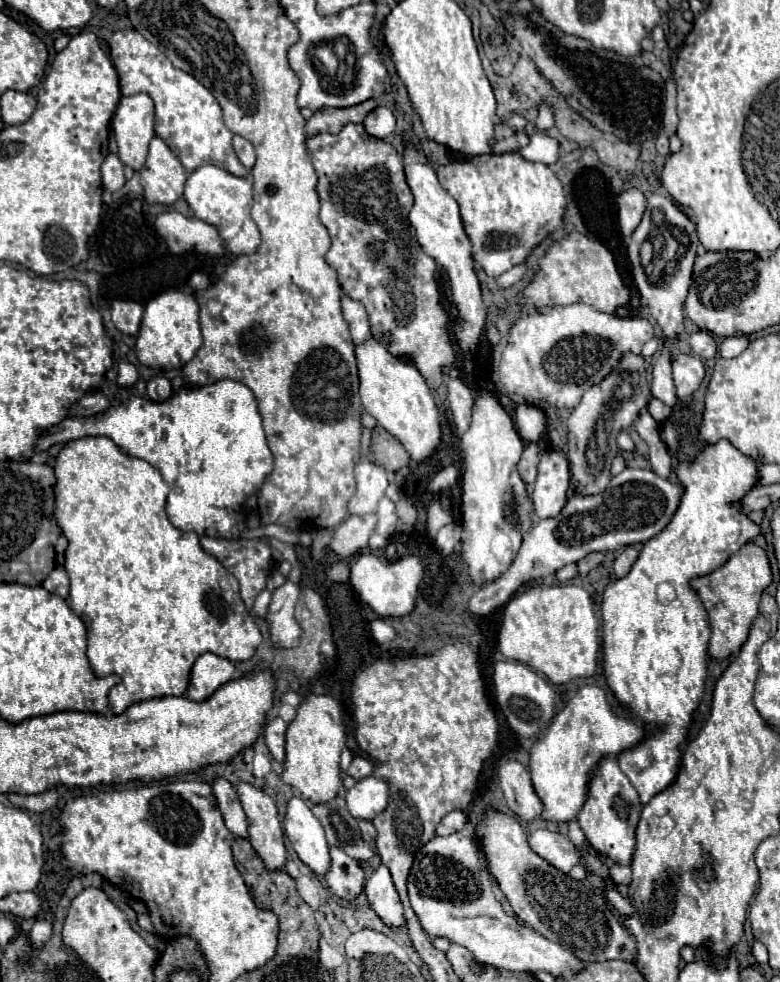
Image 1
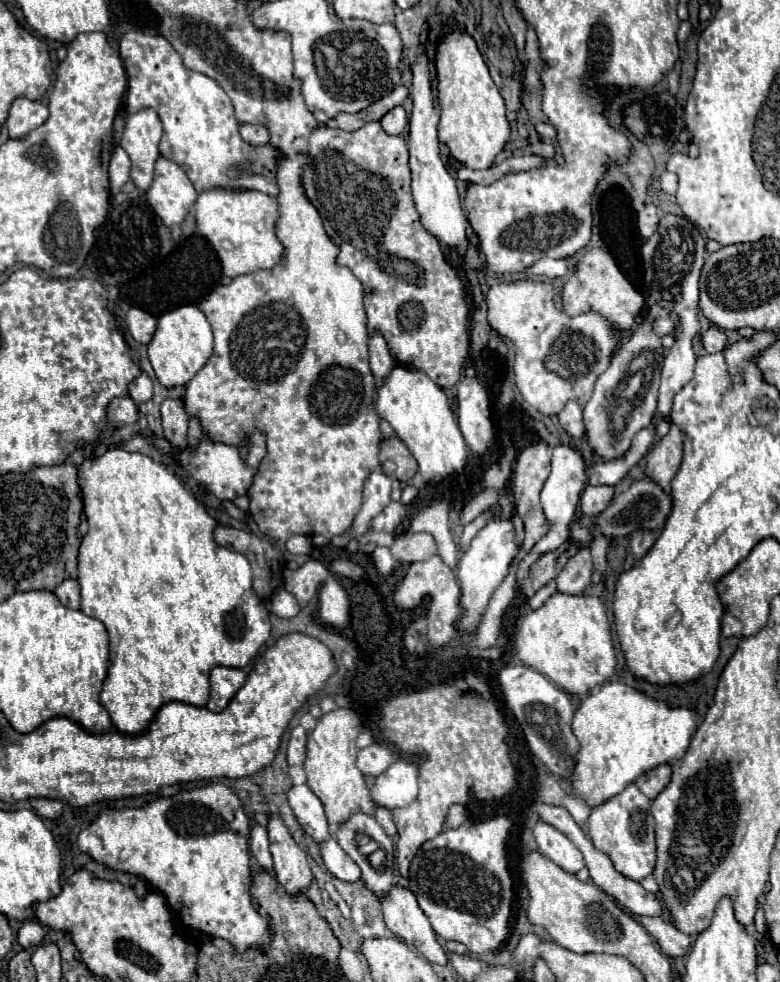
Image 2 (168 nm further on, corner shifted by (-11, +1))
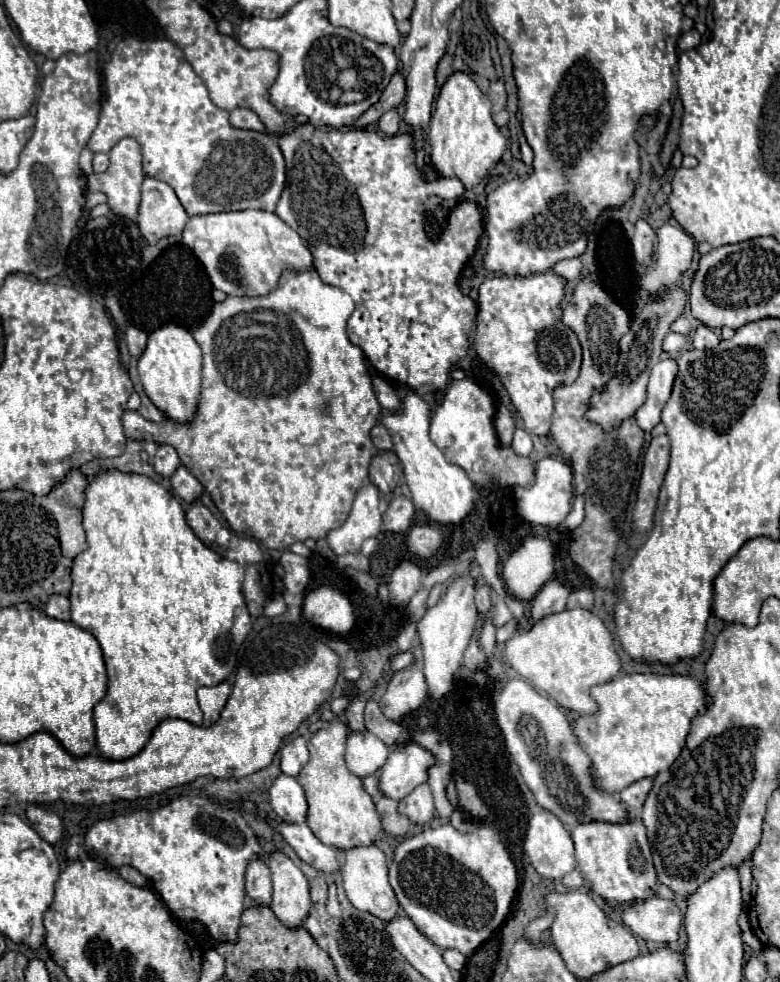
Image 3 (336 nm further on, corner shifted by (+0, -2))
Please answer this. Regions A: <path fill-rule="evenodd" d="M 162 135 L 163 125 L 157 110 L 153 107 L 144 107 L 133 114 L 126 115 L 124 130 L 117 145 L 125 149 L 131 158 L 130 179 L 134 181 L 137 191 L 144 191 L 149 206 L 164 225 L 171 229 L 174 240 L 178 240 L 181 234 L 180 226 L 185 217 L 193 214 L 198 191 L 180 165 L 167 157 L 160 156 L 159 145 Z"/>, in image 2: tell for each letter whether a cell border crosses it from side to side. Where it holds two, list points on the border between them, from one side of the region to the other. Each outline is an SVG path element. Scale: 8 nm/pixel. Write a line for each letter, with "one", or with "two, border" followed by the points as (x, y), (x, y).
A: two, border (159, 155), (154, 163), (152, 181), (144, 192)

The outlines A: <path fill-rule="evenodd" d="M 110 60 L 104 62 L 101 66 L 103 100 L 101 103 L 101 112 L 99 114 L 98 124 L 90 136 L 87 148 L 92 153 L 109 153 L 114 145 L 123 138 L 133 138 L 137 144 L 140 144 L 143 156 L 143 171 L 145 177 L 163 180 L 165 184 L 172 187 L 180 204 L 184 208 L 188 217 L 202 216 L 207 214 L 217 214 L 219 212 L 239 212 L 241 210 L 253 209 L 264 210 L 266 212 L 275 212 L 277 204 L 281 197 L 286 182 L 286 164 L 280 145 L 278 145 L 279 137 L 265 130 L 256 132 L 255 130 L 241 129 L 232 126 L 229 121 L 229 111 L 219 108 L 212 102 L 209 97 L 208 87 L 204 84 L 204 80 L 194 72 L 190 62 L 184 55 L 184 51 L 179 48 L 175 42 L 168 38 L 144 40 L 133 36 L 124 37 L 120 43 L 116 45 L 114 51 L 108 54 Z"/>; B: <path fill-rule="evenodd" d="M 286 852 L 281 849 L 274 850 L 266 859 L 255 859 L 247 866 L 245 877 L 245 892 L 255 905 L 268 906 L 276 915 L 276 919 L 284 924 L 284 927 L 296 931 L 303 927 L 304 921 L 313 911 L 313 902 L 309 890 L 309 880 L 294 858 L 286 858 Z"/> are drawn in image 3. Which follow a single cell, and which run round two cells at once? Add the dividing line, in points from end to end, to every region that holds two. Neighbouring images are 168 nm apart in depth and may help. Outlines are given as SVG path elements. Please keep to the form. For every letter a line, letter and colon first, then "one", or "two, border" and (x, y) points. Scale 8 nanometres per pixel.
A: one
B: two, border (267, 859), (272, 883), (272, 896), (269, 907)

